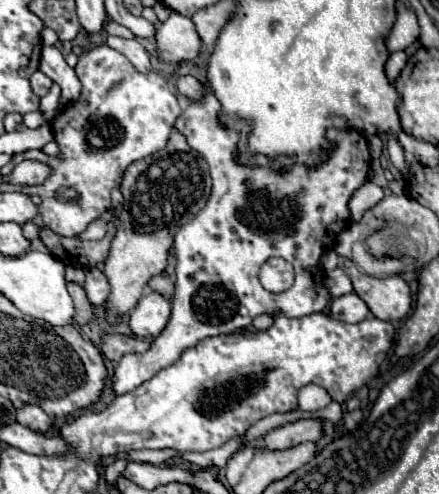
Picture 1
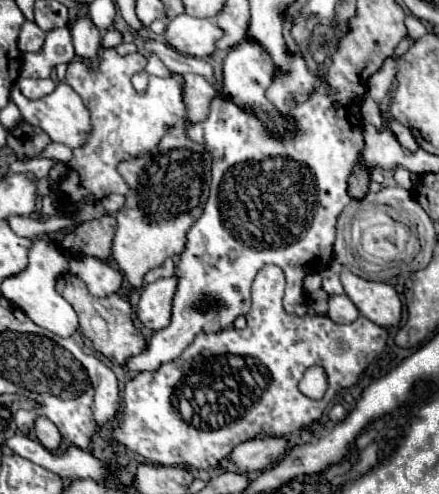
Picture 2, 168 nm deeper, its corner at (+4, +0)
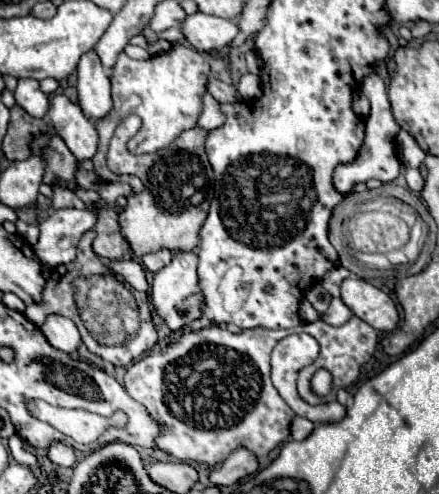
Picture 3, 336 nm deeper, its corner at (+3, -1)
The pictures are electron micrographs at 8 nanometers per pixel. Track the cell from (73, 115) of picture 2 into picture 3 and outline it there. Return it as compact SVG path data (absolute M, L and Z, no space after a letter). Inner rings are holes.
M59 94L53 98L47 116L51 118L53 128L79 162L91 160L95 156L99 142L97 130L93 122L83 116L77 104L73 104L67 96Z

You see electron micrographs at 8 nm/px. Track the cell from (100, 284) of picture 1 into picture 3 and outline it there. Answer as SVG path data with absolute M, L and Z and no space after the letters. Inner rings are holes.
M117 260L117 262L109 262L109 268L119 274L129 286L133 286L135 290L147 290L149 284L147 284L147 276L145 276L145 270L141 266L141 262L137 260Z

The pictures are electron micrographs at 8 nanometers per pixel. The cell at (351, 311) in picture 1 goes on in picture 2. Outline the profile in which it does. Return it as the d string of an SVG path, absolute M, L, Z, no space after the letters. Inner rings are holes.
M332 295L328 303L328 317L334 323L354 323L360 317L360 311L346 295Z

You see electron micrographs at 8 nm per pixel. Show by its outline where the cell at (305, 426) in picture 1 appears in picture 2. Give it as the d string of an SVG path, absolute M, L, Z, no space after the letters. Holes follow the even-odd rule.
M262 435L234 447L230 459L234 465L238 465L242 473L254 473L282 459L286 451L288 451L288 441L284 437Z

